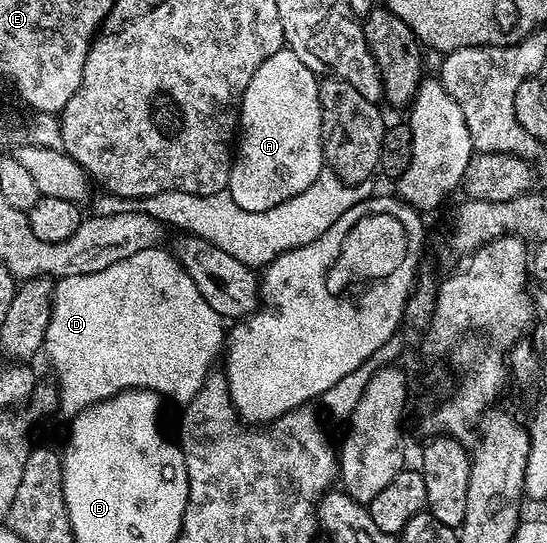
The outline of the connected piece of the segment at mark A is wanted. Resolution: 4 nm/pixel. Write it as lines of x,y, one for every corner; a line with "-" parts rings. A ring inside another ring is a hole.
286,47
275,51
247,83
239,106
239,140
228,193
244,211
267,211
311,186
325,165
318,74

